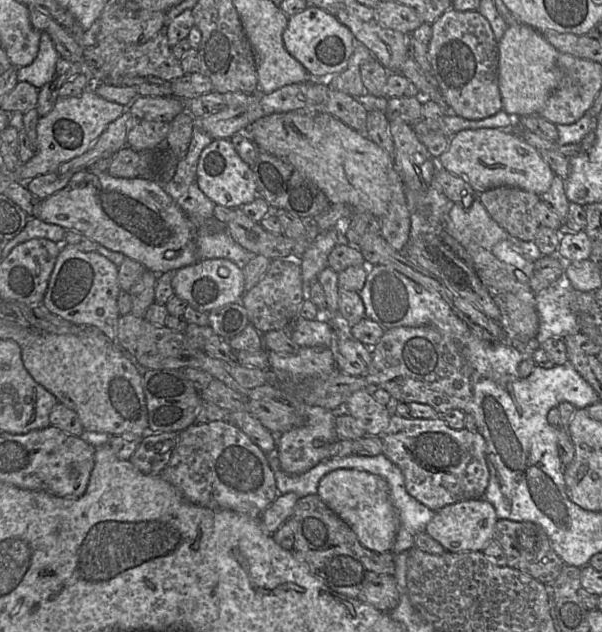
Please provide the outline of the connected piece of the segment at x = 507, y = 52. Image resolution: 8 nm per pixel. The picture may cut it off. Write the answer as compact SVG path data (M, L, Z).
M526 24L508 26L497 46L498 83L503 110L514 118L539 114L561 79L557 65L559 52L542 33Z

